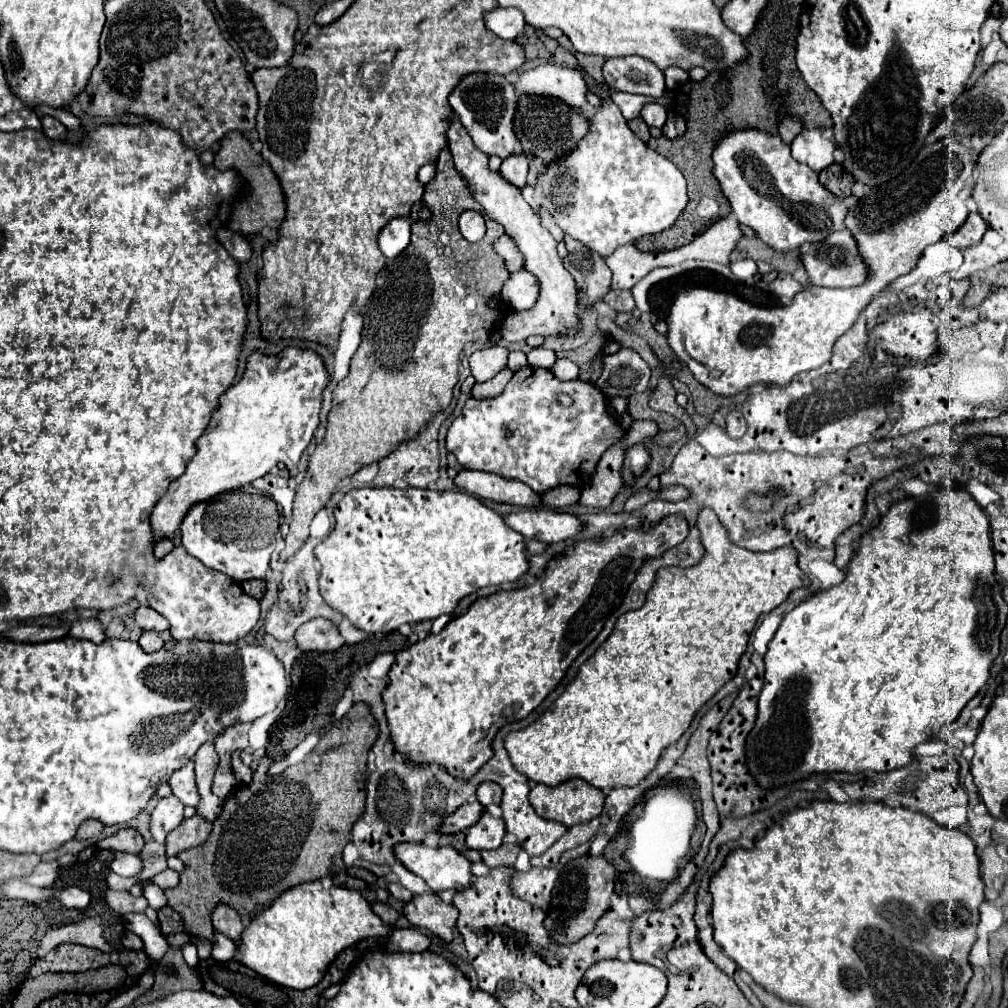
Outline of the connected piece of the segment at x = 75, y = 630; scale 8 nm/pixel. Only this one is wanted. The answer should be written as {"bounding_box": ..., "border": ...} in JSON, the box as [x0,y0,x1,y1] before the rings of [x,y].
{"bounding_box":[68,620,106,644],"border":[[[76,620],[76,622],[70,626],[68,636],[92,640],[94,644],[100,644],[100,642],[106,638],[100,620]]]}

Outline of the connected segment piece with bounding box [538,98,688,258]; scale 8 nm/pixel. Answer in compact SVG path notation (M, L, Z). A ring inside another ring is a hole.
M602 98L600 108L596 110L596 114L588 116L588 120L588 134L572 148L570 154L546 164L538 180L554 204L552 218L556 220L558 228L606 258L614 252L614 248L622 244L630 244L636 242L640 236L656 234L670 228L688 204L686 178L676 164L648 148L646 142L642 142L628 128L626 118L620 114L618 106L610 98Z

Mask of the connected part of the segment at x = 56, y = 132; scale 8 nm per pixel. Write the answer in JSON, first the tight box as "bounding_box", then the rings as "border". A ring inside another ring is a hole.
{"bounding_box":[40,116,66,140],"border":[[[42,116],[40,118],[42,122],[42,132],[52,138],[52,140],[64,140],[66,138],[66,126],[62,122],[58,122],[56,118],[50,118],[50,116]]]}

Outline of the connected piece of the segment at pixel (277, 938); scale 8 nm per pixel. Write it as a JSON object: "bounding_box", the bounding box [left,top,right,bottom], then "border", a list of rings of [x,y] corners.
{"bounding_box":[236,880,396,990],"border":[[[316,880],[282,892],[264,916],[252,918],[236,942],[236,952],[242,964],[274,984],[306,990],[324,978],[328,964],[344,948],[372,936],[388,938],[394,930],[396,926],[382,922],[356,890],[340,886],[324,890]]]}

